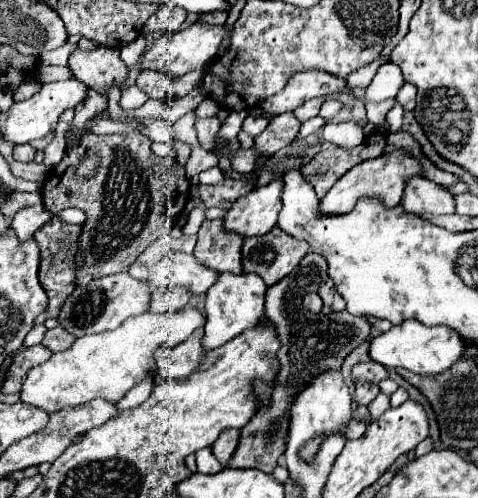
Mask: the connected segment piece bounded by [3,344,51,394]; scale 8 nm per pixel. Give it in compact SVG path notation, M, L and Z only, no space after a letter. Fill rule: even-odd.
M43 344L31 346L31 348L23 348L21 352L15 354L13 364L9 366L7 378L3 382L3 394L19 394L23 380L27 378L27 372L33 366L39 366L43 362L47 362L51 358L51 350Z

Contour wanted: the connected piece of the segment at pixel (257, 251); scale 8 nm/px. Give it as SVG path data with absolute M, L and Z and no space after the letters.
M277 226L265 236L245 238L243 272L259 274L267 286L287 276L309 252L307 242L295 240Z

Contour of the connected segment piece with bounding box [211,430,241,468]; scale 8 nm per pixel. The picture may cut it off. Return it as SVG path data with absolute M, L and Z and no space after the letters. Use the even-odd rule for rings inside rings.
M227 430L227 432L223 432L223 434L217 438L217 442L211 446L215 458L221 462L223 468L227 468L229 460L233 458L233 454L235 454L235 450L237 450L237 446L239 446L239 436L241 436L239 430Z

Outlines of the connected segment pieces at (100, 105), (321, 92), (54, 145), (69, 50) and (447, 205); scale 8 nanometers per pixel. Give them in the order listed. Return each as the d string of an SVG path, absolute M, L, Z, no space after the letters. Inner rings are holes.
M95 90L87 92L87 102L83 102L81 106L75 108L75 118L73 118L73 126L75 128L85 128L85 124L97 116L101 116L101 112L105 112L107 108L107 96L101 96Z
M305 70L305 72L293 74L287 86L279 94L263 100L259 106L269 114L279 116L285 112L293 112L295 108L299 108L303 102L311 98L325 96L343 88L345 88L343 78L335 78L333 74L327 74L321 70Z
M59 124L57 130L55 130L53 142L43 150L43 164L47 168L53 168L65 156L65 146L63 146L63 134L65 134L65 130L67 130L65 124Z
M67 42L65 46L61 46L61 48L53 50L53 52L45 52L45 54L41 54L41 56L39 56L39 60L41 60L41 64L55 64L55 66L67 66L67 62L69 62L69 56L73 54L73 50L75 50L75 48L77 48L75 44Z
M411 178L407 182L407 190L403 196L403 208L413 214L453 214L455 212L455 196L441 184L435 184L427 178Z

